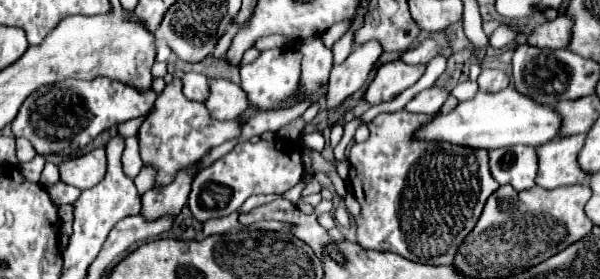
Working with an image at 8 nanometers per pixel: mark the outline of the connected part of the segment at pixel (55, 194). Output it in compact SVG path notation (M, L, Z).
M57 182L57 184L49 186L47 192L49 192L51 200L53 200L57 206L61 206L61 204L73 204L73 202L77 202L77 198L79 198L79 194L81 194L81 190L77 190L75 186L69 186L69 184L65 184L65 182Z

